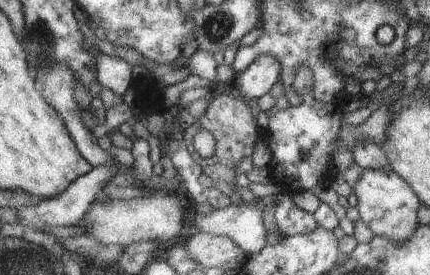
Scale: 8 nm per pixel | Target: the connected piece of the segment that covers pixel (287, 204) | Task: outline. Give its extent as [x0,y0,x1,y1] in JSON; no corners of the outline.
[273,188,318,236]

